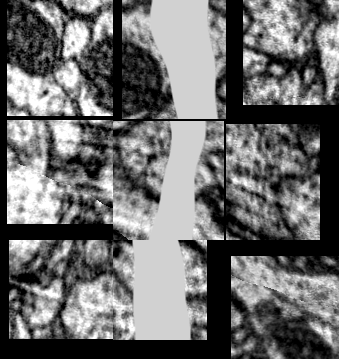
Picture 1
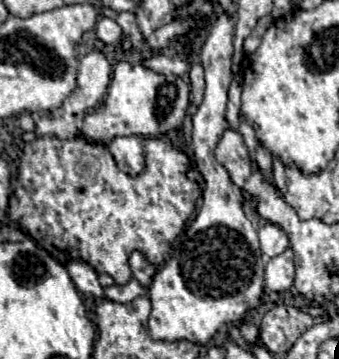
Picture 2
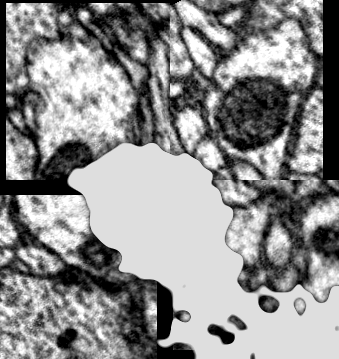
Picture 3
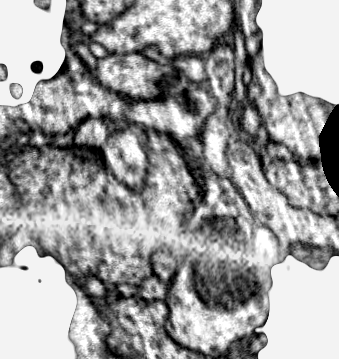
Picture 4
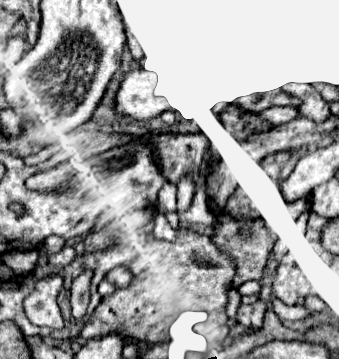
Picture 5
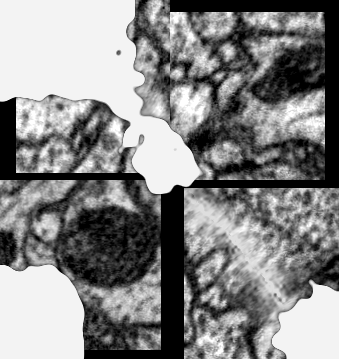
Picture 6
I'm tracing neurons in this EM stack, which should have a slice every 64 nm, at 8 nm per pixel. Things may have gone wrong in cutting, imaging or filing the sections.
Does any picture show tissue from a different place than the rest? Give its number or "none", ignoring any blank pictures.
5

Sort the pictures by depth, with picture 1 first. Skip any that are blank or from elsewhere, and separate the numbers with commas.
1, 4, 6, 2, 3

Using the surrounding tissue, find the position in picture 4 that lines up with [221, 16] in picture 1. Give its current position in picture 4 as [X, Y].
[190, 347]

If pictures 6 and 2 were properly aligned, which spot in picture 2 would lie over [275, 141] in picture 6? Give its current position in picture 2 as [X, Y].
[51, 119]

